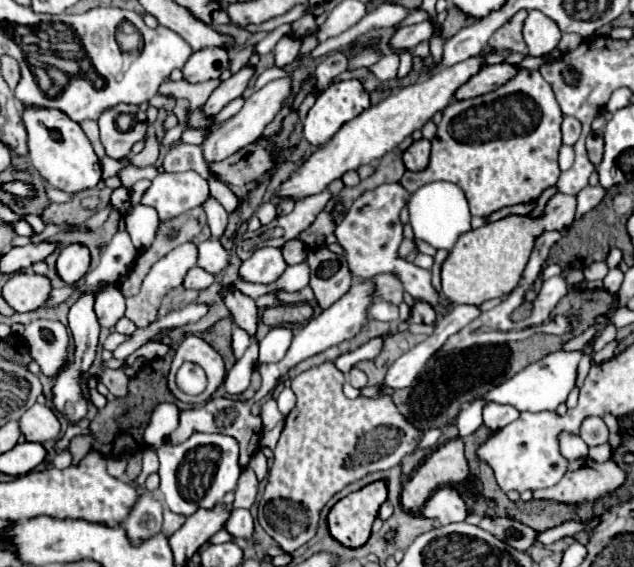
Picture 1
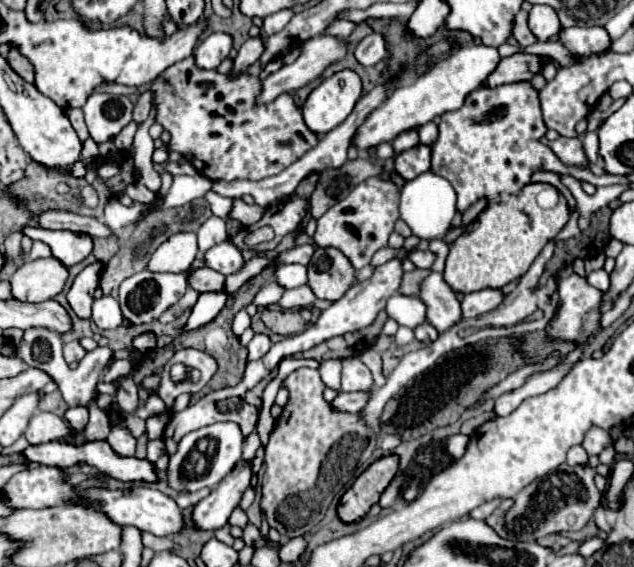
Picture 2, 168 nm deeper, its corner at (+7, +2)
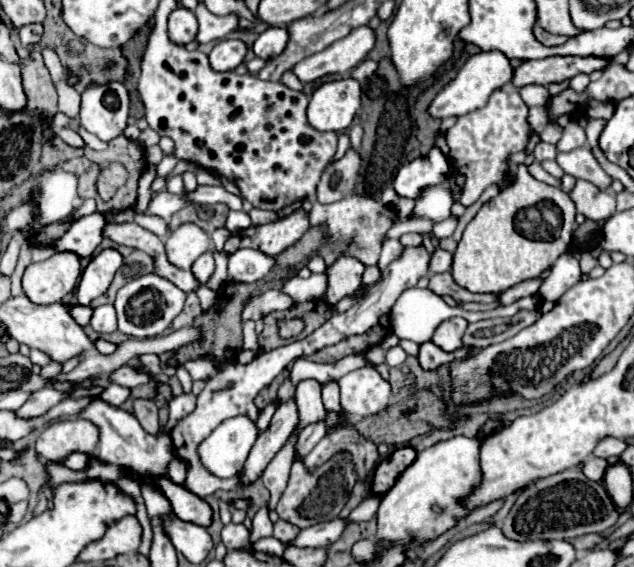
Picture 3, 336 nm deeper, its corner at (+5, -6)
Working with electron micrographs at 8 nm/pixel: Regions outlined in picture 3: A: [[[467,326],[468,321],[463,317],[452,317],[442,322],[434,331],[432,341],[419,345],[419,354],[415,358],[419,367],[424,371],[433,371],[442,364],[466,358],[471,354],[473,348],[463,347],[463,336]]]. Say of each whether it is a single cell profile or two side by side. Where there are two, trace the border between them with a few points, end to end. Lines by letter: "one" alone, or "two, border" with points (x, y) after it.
A: two, border (431, 341), (445, 351), (451, 352), (459, 347), (463, 347)

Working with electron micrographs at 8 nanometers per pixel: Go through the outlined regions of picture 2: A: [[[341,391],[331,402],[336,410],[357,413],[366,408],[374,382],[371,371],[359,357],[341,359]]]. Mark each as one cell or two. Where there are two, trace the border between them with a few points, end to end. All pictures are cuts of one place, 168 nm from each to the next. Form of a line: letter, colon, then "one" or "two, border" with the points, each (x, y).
A: two, border (371, 390), (353, 390), (342, 393)

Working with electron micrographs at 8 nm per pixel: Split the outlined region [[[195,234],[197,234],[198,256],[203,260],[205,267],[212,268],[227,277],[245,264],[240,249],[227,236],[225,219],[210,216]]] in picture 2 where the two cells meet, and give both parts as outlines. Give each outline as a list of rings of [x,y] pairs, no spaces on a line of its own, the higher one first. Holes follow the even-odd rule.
[[[213,215],[200,226],[195,234],[197,234],[199,253],[206,252],[215,244],[221,244],[221,242],[229,239],[225,219]]]
[[[229,239],[221,244],[215,244],[206,252],[199,253],[198,256],[203,260],[205,267],[212,268],[226,277],[240,270],[245,264],[240,249]]]

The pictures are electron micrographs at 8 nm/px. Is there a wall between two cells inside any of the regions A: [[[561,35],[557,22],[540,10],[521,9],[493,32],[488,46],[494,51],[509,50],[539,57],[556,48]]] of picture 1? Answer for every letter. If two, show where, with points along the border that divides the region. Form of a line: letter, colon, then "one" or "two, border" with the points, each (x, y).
A: two, border (528, 11), (522, 25), (522, 36), (526, 44), (527, 53)

